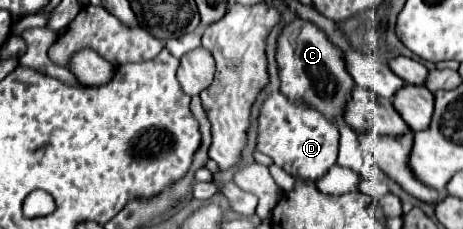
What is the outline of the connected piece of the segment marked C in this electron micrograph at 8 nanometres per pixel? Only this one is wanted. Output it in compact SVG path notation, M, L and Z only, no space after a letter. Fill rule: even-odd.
M295 18L279 34L275 58L279 64L281 92L285 96L303 98L307 104L321 110L329 120L335 120L335 116L343 116L343 108L355 82L345 68L341 52L329 42L323 30L319 30L309 20Z

